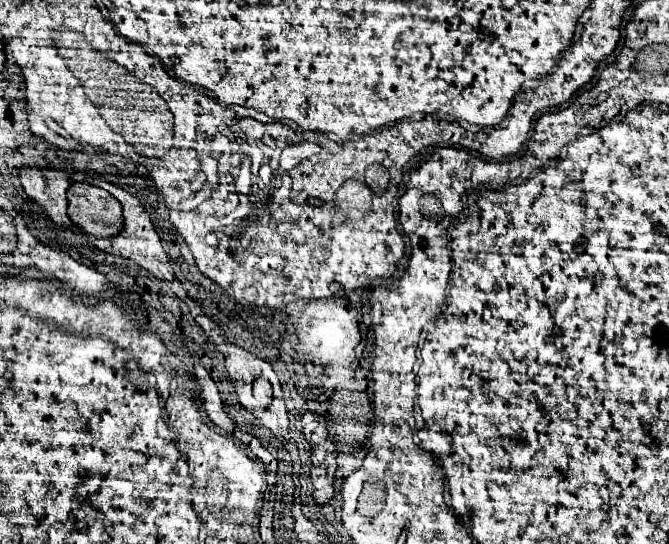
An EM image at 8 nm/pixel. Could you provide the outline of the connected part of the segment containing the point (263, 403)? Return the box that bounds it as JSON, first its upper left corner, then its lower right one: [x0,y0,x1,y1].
[247,377,273,411]

